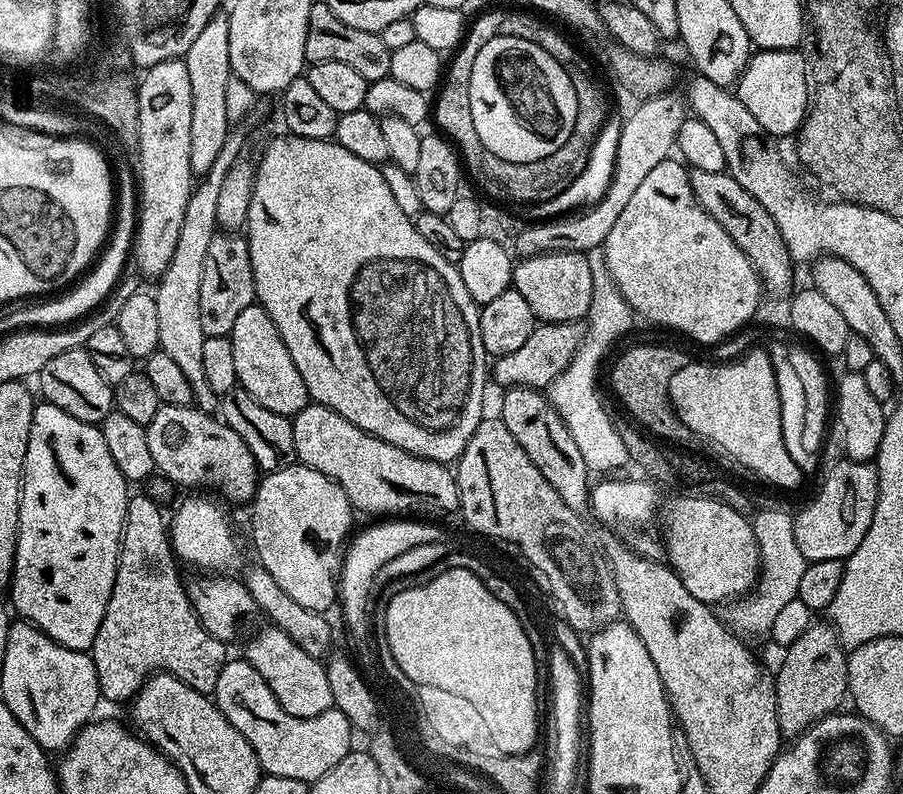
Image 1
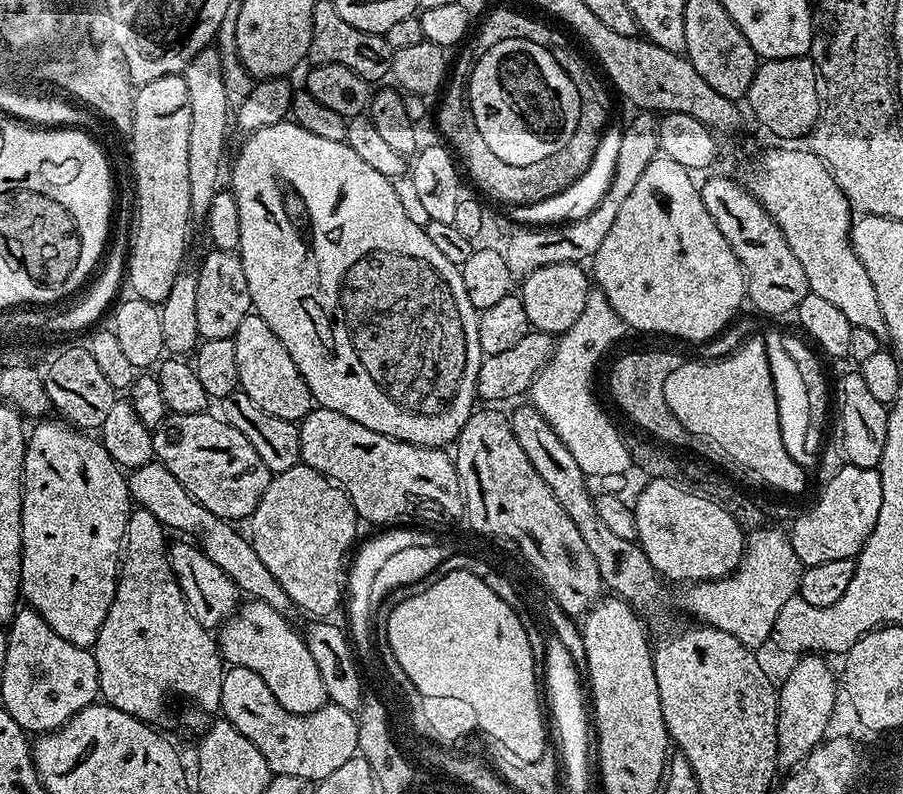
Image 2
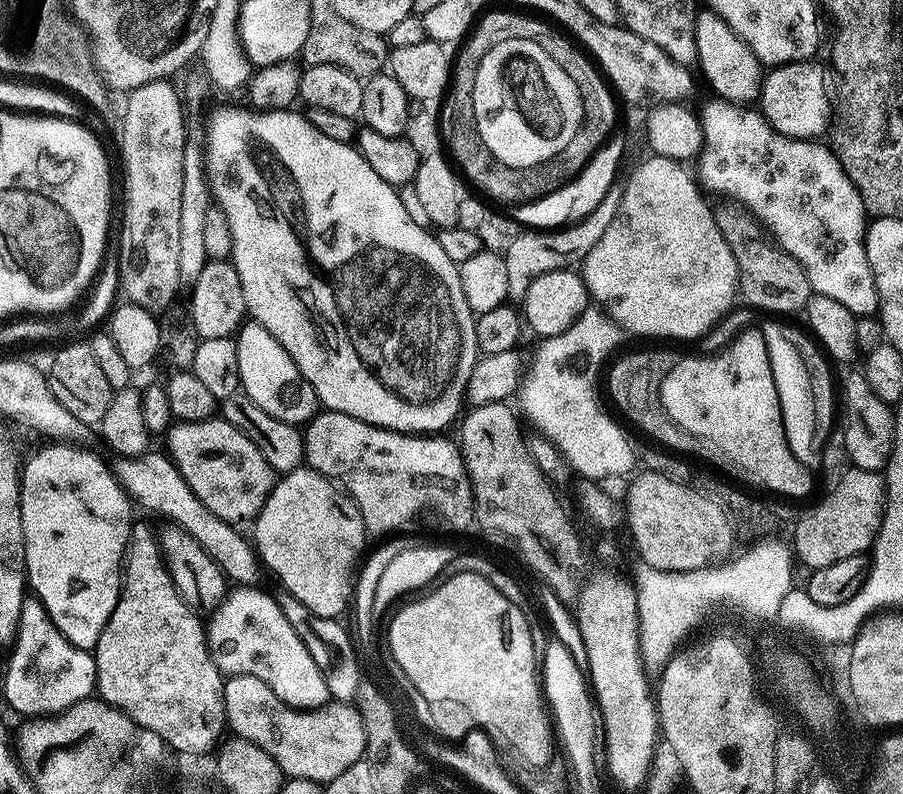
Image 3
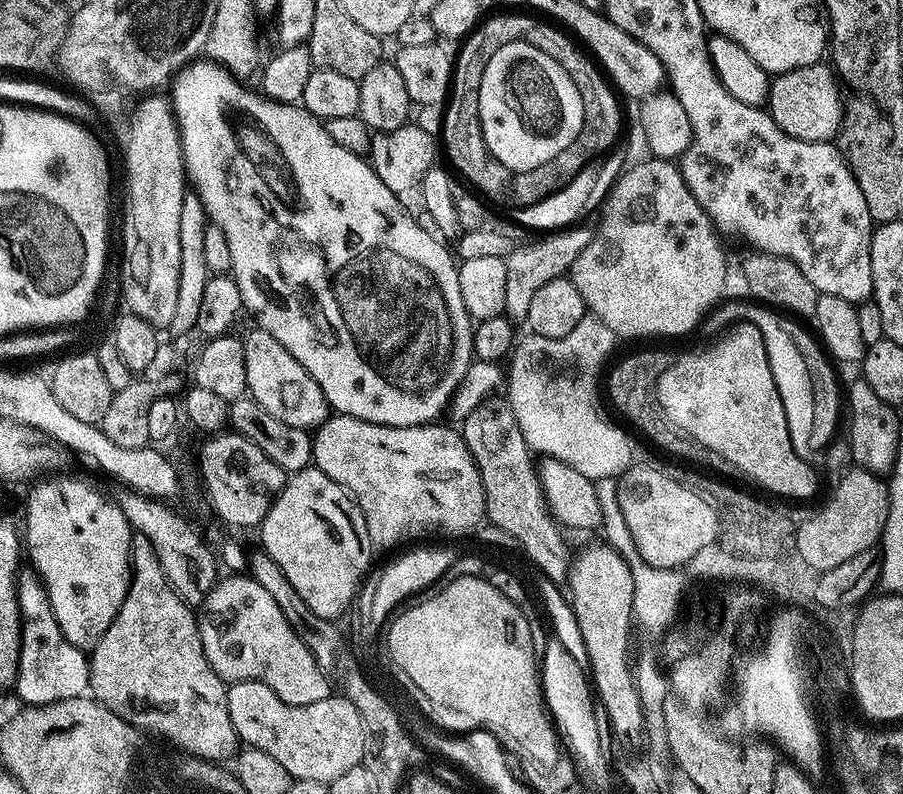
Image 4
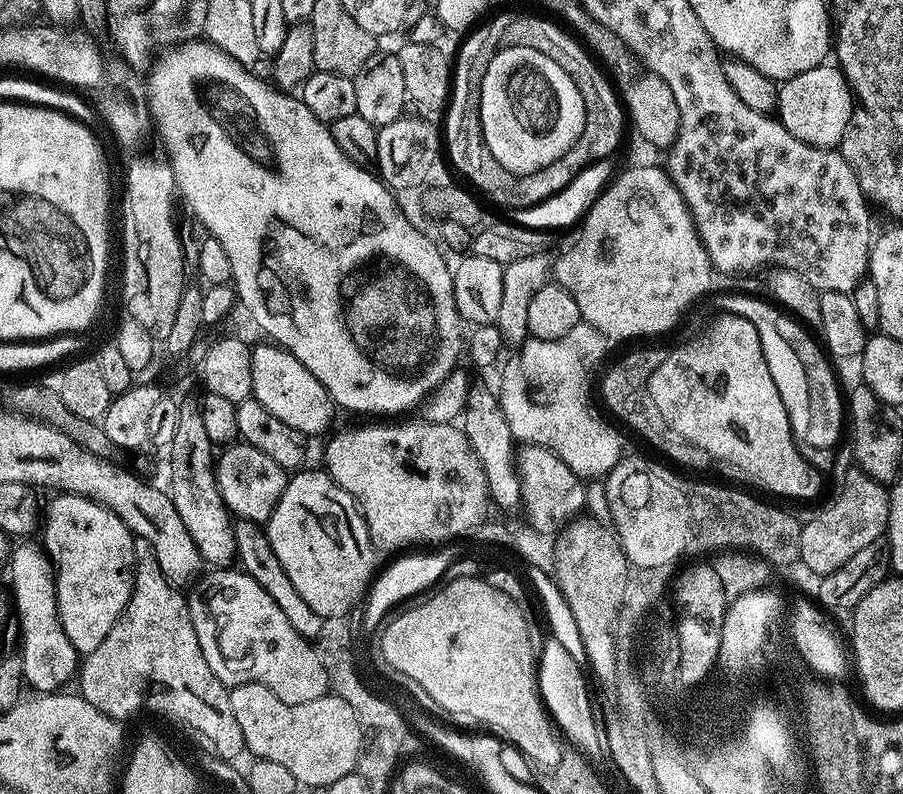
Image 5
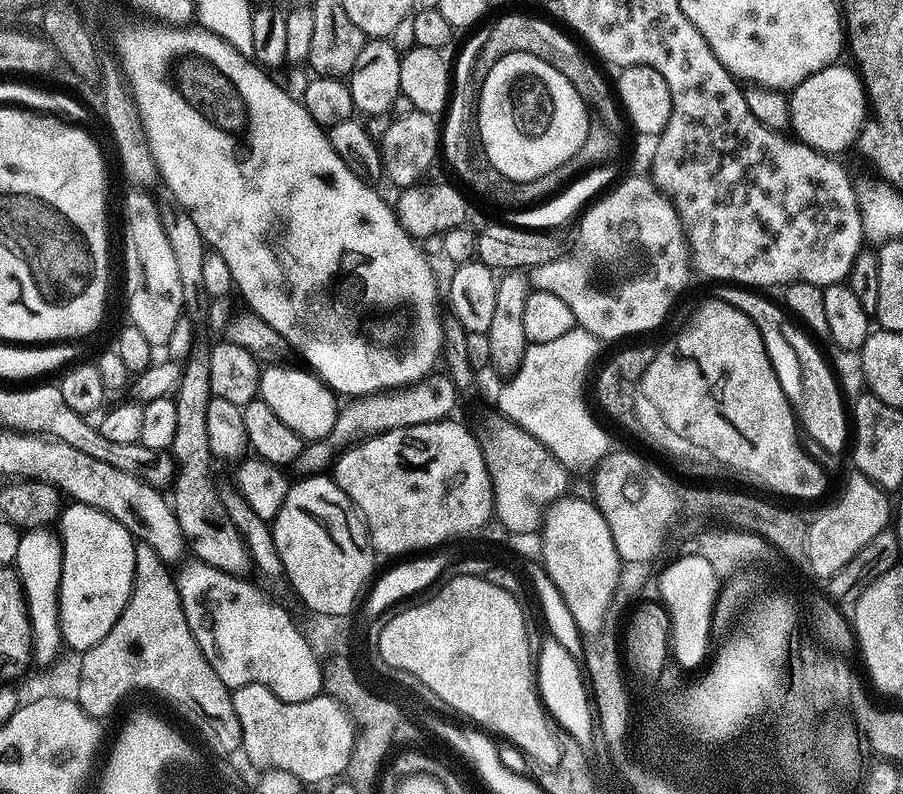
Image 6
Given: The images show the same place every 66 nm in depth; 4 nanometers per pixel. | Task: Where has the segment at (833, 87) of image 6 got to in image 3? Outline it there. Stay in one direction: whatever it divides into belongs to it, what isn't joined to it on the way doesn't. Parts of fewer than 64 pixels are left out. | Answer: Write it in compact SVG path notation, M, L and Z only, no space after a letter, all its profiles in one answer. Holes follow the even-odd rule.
M812 60L773 67L760 86L759 111L768 124L782 135L795 140L820 138L829 131L834 116L834 104L828 101L828 80L824 68Z

